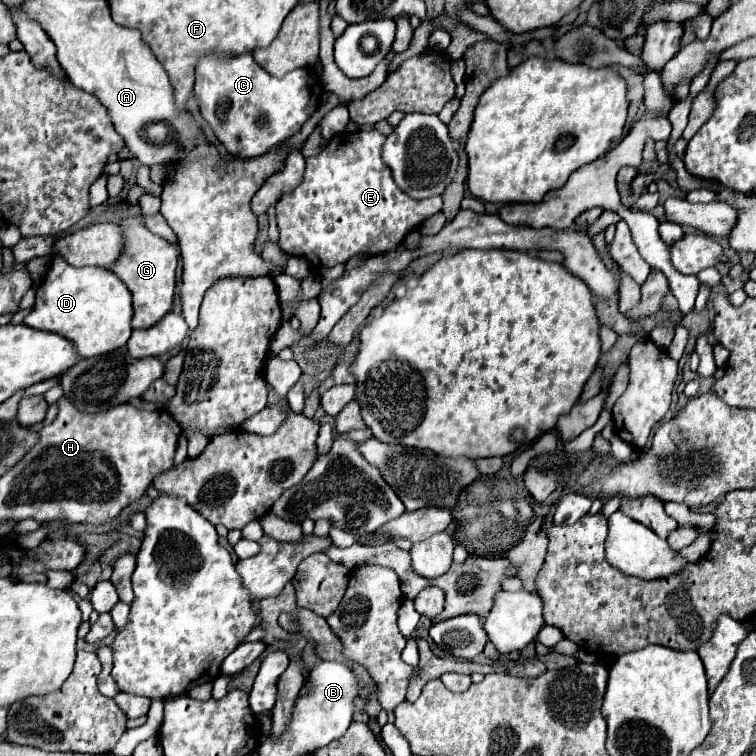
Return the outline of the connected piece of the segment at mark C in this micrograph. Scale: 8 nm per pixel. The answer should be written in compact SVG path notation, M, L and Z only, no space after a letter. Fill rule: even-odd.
M210 52L196 64L194 96L202 116L226 150L238 158L256 158L300 132L316 110L312 86L314 74L310 76L308 70L292 70L284 78L276 78L264 72L250 52L238 56Z

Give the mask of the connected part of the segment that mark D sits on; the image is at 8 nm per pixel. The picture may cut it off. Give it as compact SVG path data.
M54 256L52 266L36 292L36 306L24 318L30 328L56 332L72 340L82 358L124 348L132 336L132 294L116 274L106 268L74 268Z

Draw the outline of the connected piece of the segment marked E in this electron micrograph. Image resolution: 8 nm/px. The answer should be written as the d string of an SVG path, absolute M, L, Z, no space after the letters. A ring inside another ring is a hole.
M376 128L360 130L360 132L356 132L356 134L340 134L340 136L332 138L320 154L306 158L306 172L304 172L304 178L302 178L300 186L296 186L294 190L286 192L286 194L278 200L278 204L276 204L276 218L278 218L278 230L280 230L280 246L282 246L282 250L284 250L286 254L306 258L306 260L316 268L316 272L318 272L320 276L324 276L324 274L326 274L328 270L332 270L334 266L346 264L352 256L376 256L376 254L384 254L384 252L388 252L388 250L396 250L396 246L400 246L400 244L404 242L406 234L410 234L410 232L416 230L426 218L430 218L432 214L436 214L436 212L442 210L442 196L432 196L432 198L428 198L428 200L414 200L414 198L410 198L408 194L404 194L404 192L394 184L394 178L392 178L392 174L390 174L390 168L388 168L388 166L384 164L384 160L382 160L382 146L384 146L384 142L386 142L386 136L384 136L382 132L378 132Z

